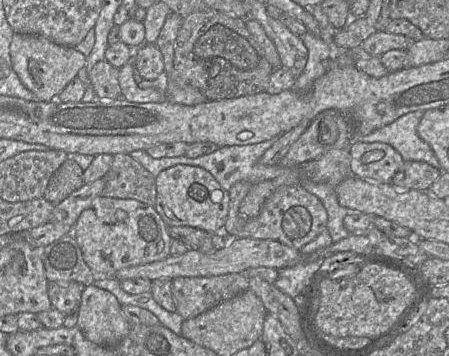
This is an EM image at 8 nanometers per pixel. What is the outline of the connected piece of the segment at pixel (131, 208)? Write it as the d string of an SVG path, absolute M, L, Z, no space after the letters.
M101 195L96 197L92 205L80 214L71 234L81 250L85 263L93 272L94 278L98 279L113 278L115 272L122 268L143 265L167 258L170 255L172 240L167 228L168 226L153 206L134 199L119 199Z

